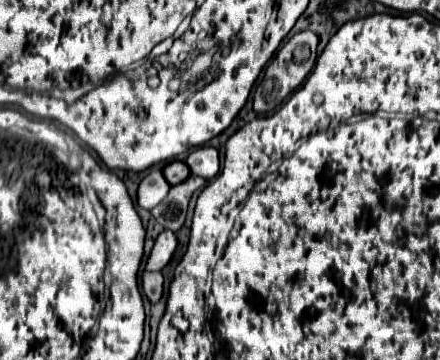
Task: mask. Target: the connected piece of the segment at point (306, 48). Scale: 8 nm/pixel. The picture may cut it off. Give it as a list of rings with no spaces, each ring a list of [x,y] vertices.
[[[301,31],[297,35],[293,35],[279,51],[277,55],[271,59],[271,63],[267,65],[263,79],[259,81],[255,93],[253,93],[253,109],[259,115],[269,115],[275,113],[287,99],[289,95],[309,77],[309,73],[315,67],[317,61],[317,35],[313,31]]]

